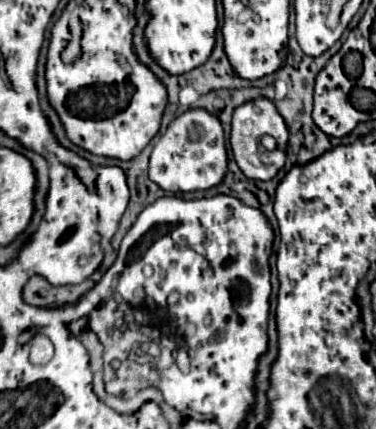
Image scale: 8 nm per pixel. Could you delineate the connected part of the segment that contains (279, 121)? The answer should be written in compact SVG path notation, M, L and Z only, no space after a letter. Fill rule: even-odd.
M260 97L260 99L254 99L254 101L246 101L242 105L238 105L238 109L234 109L234 115L232 115L232 135L230 135L230 145L232 145L232 151L234 151L234 159L238 163L238 167L242 169L242 173L248 177L248 179L260 179L260 181L268 181L272 179L282 167L284 167L284 161L286 161L286 143L288 143L288 129L284 125L284 119L282 115L276 111L276 105L272 99L266 99L266 97ZM262 135L272 135L276 141L278 141L278 149L270 155L278 155L280 161L268 161L264 159L266 155L266 149L262 147L260 139Z

